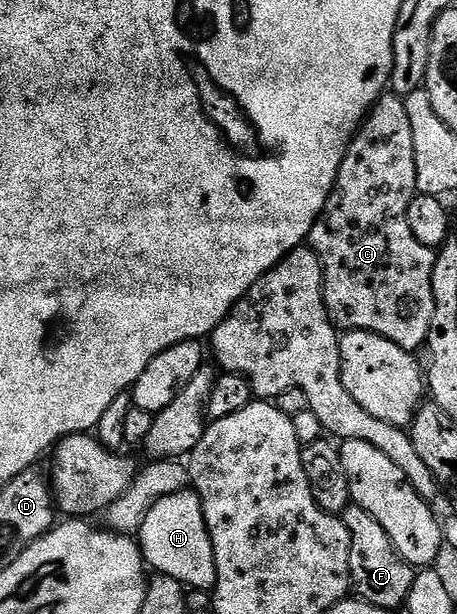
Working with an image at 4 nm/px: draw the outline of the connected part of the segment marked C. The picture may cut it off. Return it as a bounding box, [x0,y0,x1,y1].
[308,94,436,353]

